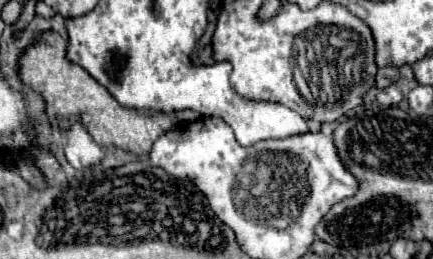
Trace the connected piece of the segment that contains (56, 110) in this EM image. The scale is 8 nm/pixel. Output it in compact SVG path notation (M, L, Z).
M45 30L39 34L37 42L29 44L23 50L17 64L19 80L43 96L51 126L65 132L73 124L81 122L99 146L113 144L117 148L143 156L149 154L153 142L161 134L165 134L177 124L175 116L149 116L119 106L117 100L113 100L113 96L101 84L97 84L81 66L71 64L65 58L65 52L67 52L67 40L63 40L53 30Z

